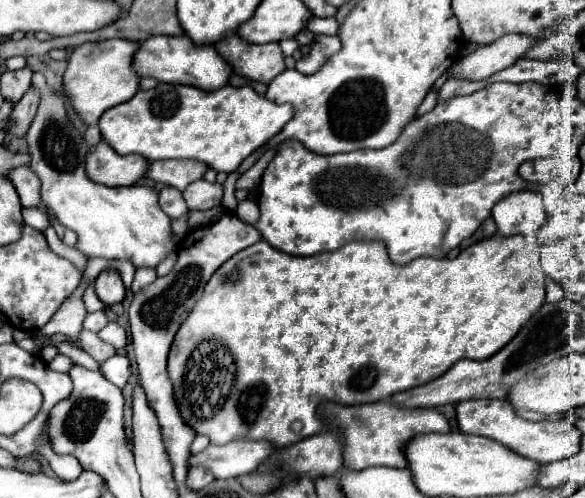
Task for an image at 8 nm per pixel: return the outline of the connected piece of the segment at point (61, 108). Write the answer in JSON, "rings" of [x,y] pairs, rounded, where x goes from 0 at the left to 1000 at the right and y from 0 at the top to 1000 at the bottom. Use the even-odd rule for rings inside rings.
{"rings":[[[58,147],[55,175],[68,183],[68,211],[65,227],[44,267],[48,307],[55,315],[55,343],[68,355],[68,400],[72,412],[82,416],[82,424],[92,428],[92,436],[116,460],[123,460],[133,472],[130,500],[140,504],[147,516],[181,516],[181,520],[219,520],[229,528],[229,536],[267,536],[291,504],[297,504],[297,488],[291,480],[294,456],[287,432],[270,412],[270,388],[250,371],[226,371],[226,376],[178,376],[171,367],[161,367],[147,351],[147,307],[150,291],[144,283],[144,263],[133,247],[123,247],[116,231],[116,195],[109,183],[96,183],[79,167],[79,155],[72,147]]]}

